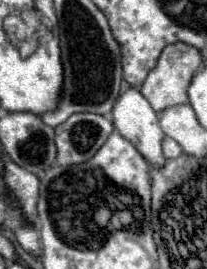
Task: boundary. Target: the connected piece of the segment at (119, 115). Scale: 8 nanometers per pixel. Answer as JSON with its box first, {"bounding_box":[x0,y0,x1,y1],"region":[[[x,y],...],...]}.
{"bounding_box":[113,88,163,168],"region":[[[129,88],[113,106],[113,124],[115,130],[129,140],[137,152],[153,166],[163,168],[163,130],[159,118],[149,102],[141,96],[137,88]]]}

